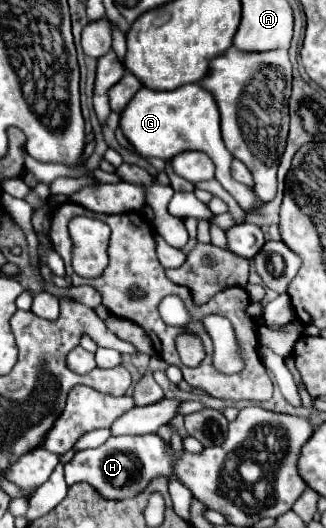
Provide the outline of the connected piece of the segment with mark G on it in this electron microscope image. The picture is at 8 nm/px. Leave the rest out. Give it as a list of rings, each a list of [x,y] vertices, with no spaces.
[[[185,84],[177,90],[151,90],[143,86],[121,112],[121,128],[127,140],[141,156],[171,160],[173,156],[187,150],[205,152],[217,166],[217,180],[237,200],[245,216],[259,212],[255,192],[249,186],[243,186],[231,178],[233,156],[229,154],[221,140],[219,110],[213,94],[205,90],[201,84]]]

